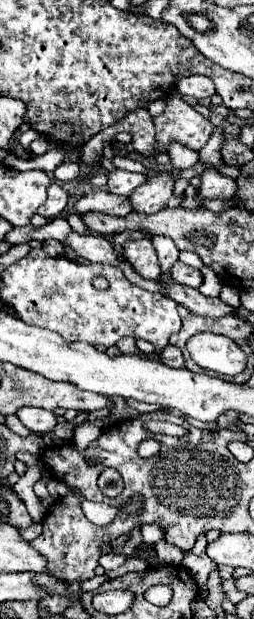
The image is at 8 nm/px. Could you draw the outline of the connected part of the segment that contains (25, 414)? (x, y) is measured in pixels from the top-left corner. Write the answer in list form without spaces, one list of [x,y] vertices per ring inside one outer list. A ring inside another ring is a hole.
[[[21,407],[17,411],[17,417],[27,429],[31,429],[33,433],[41,433],[41,435],[47,431],[53,431],[53,427],[57,425],[53,411],[45,411],[37,407]]]

